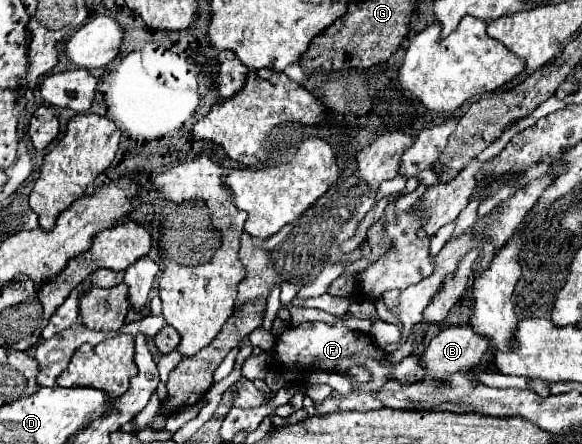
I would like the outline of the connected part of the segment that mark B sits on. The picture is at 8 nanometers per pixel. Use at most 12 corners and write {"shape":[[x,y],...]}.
{"shape":[[471,324],[447,326],[421,362],[429,378],[473,370],[489,348]]}

